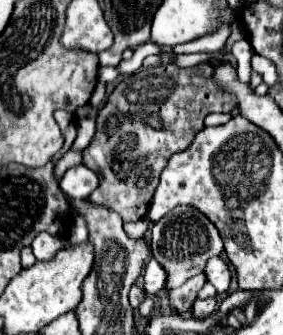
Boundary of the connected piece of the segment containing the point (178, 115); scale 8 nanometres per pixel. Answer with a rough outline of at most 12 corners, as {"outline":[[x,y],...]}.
{"outline":[[211,64],[127,76],[99,110],[89,202],[145,218],[167,160],[237,100]]}

